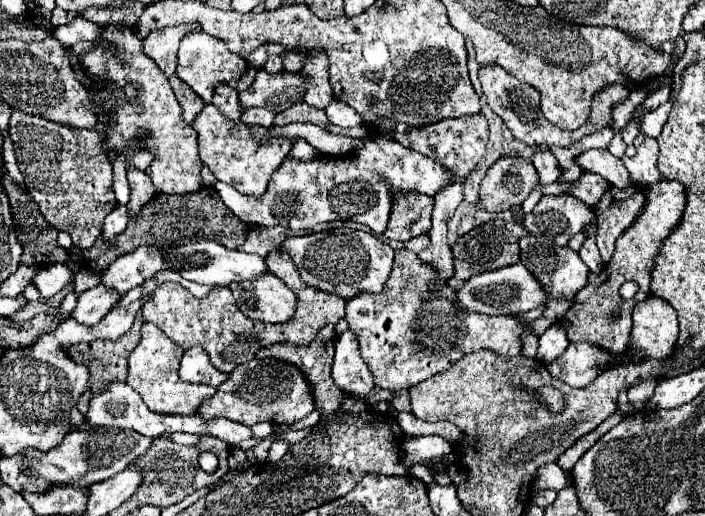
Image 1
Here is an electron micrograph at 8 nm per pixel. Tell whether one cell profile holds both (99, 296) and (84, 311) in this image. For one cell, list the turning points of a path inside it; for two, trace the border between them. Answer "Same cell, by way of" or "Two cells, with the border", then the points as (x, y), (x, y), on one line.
Same cell, by way of (92, 302)

